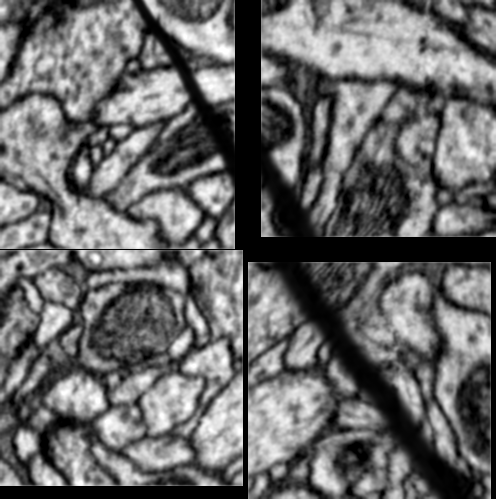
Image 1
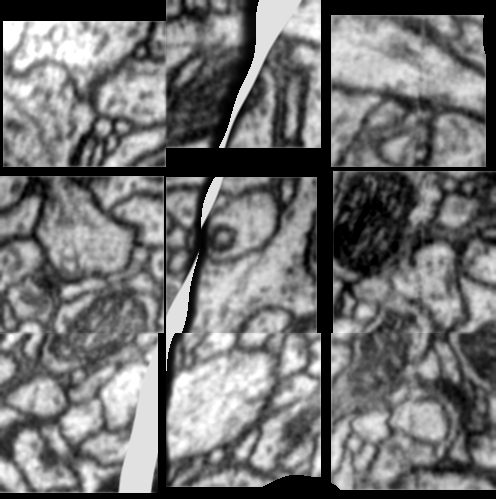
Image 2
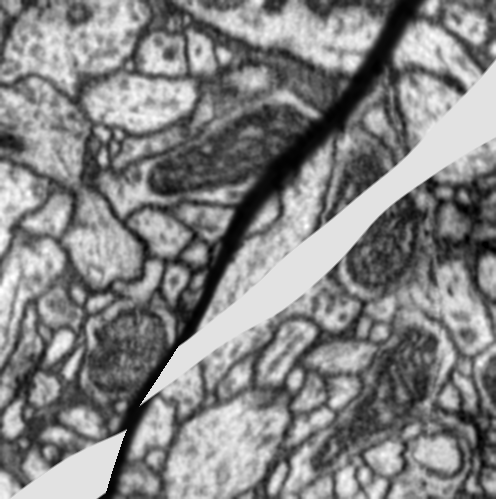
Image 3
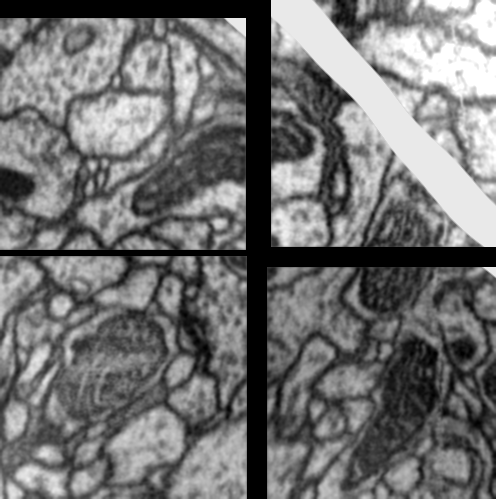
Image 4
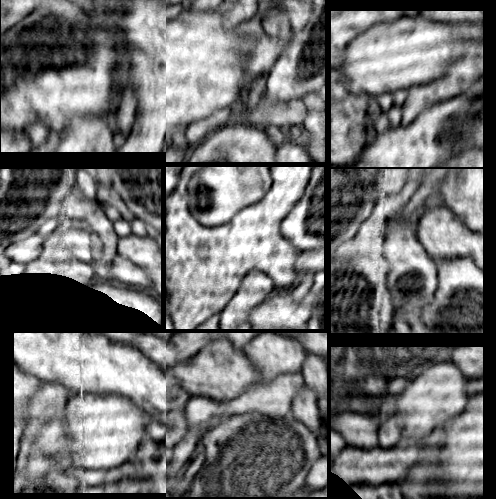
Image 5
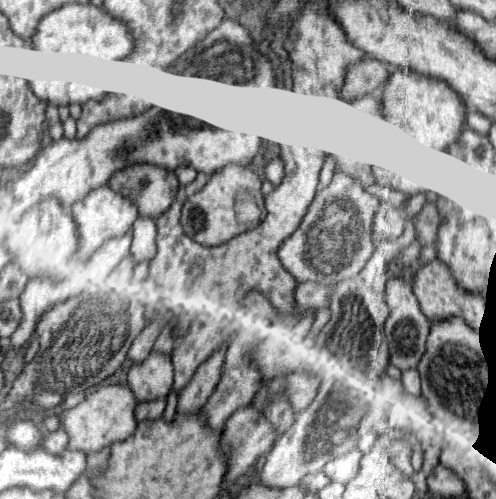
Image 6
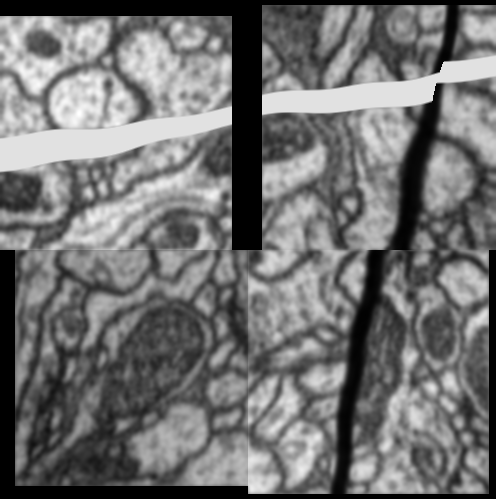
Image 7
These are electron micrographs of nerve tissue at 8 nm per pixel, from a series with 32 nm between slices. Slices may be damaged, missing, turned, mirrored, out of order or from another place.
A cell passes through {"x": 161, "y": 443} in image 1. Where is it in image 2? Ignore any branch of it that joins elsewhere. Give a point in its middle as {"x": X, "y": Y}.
{"x": 108, "y": 448}

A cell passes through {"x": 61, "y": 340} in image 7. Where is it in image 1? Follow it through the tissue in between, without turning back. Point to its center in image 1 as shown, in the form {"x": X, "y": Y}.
{"x": 58, "y": 287}

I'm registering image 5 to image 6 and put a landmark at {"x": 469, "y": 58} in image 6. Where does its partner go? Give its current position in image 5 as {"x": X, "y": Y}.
{"x": 143, "y": 374}

